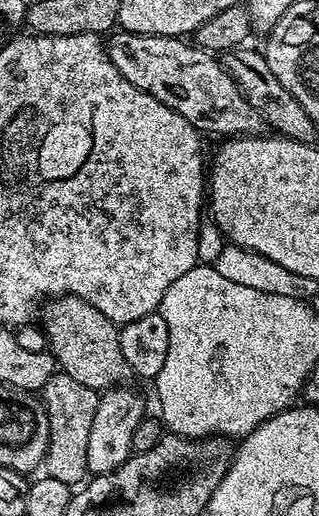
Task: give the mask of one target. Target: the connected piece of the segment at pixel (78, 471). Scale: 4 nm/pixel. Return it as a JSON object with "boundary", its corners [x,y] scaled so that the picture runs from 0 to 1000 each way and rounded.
{"boundary":[[[169,723],[147,738],[135,752],[135,779],[154,818],[154,868],[141,880],[135,913],[150,926],[241,940],[279,921],[273,855],[285,849],[285,820],[298,816],[307,771],[307,760],[235,738],[235,731],[219,727]]]}

